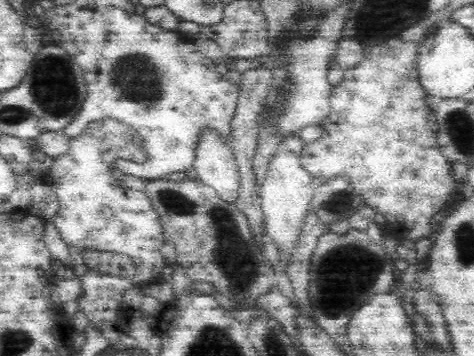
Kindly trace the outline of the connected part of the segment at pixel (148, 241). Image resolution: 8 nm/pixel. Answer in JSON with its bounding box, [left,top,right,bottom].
[49,116,166,327]

